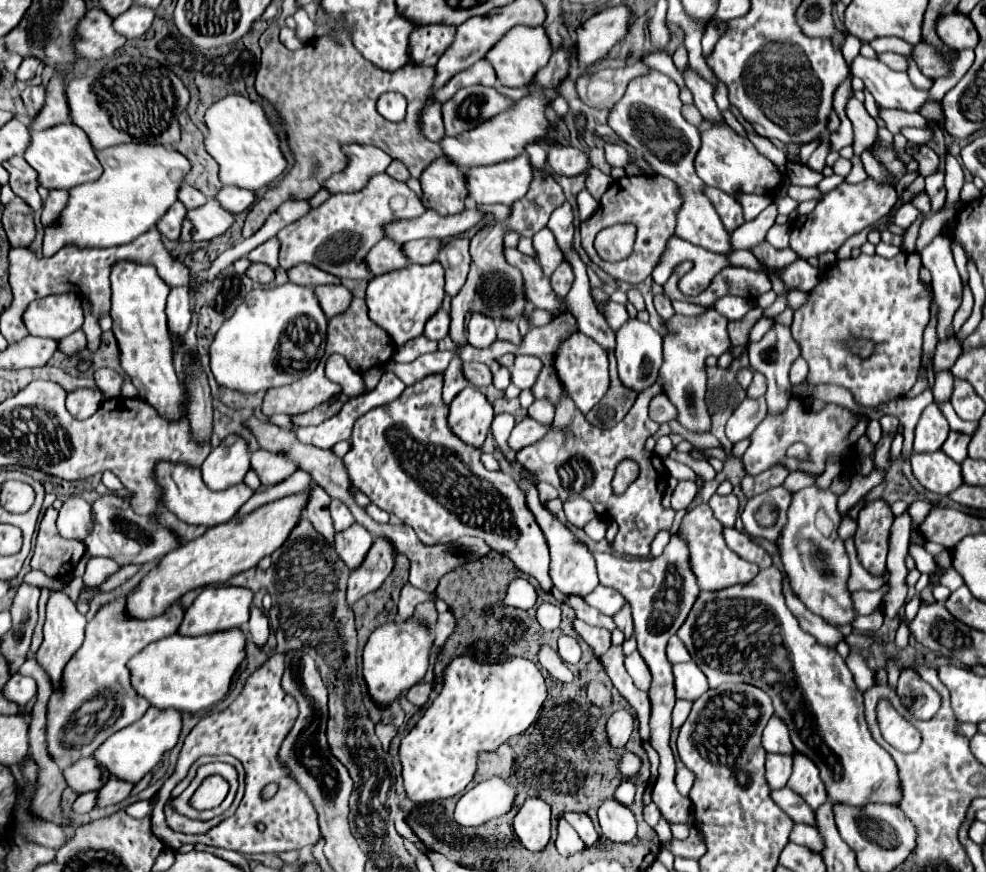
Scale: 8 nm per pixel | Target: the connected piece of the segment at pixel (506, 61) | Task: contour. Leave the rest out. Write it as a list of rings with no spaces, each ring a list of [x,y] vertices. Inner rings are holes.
[[[518,25],[514,29],[510,29],[490,51],[488,55],[484,57],[492,69],[496,71],[496,77],[498,81],[504,85],[504,87],[524,87],[528,85],[536,71],[542,69],[548,59],[552,55],[552,45],[548,41],[548,35],[544,31],[544,27],[526,27],[526,25]]]

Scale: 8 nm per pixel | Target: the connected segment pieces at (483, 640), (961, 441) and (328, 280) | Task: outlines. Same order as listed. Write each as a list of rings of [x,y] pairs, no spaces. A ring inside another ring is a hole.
[[[490,551],[488,555],[476,559],[476,561],[468,561],[466,565],[454,569],[454,573],[448,573],[440,579],[440,585],[436,589],[436,595],[448,603],[450,611],[454,613],[456,619],[456,631],[446,639],[446,643],[442,645],[438,657],[436,657],[436,665],[434,665],[435,686],[425,705],[423,705],[417,713],[407,722],[407,729],[411,730],[415,724],[421,719],[425,711],[441,692],[443,687],[442,671],[444,667],[450,663],[450,659],[458,657],[458,655],[470,655],[472,659],[480,659],[480,661],[504,661],[506,657],[526,657],[532,661],[536,659],[536,651],[540,645],[548,643],[550,647],[557,650],[557,640],[560,637],[558,629],[556,631],[544,631],[538,621],[536,621],[536,607],[524,611],[524,609],[516,609],[516,607],[504,607],[502,599],[506,595],[506,587],[508,583],[522,575],[515,567],[510,559],[506,559],[502,553]],[[484,605],[494,605],[494,613],[492,615],[480,615],[480,607]]]
[[[950,431],[948,439],[946,439],[944,445],[942,445],[942,451],[944,451],[950,459],[962,463],[962,461],[968,457],[968,455],[966,455],[966,447],[968,447],[968,443],[970,443],[970,435]]]
[[[302,263],[302,265],[294,265],[290,267],[288,271],[288,279],[292,283],[298,283],[298,285],[310,285],[310,287],[316,287],[316,285],[336,285],[340,283],[338,277],[326,273],[326,271],[320,271],[318,267],[314,265],[308,265],[308,263]]]

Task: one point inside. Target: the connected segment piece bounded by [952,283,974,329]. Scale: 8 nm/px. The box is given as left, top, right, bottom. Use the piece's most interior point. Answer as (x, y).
(965, 309)

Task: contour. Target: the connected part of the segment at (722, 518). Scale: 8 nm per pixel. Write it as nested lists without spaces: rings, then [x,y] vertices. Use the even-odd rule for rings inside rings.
[[[712,495],[710,509],[714,511],[714,517],[724,527],[734,527],[734,521],[738,517],[738,499],[734,495]]]

